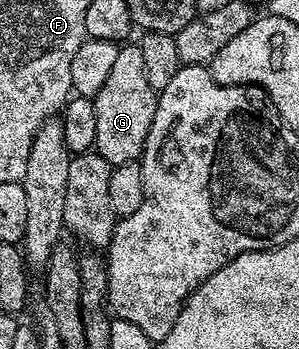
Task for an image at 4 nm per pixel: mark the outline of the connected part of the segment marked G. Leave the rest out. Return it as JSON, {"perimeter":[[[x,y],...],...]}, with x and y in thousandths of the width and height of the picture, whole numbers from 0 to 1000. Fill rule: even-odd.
{"perimeter":[[[431,120],[395,135],[371,203],[358,209],[344,246],[331,246],[324,272],[308,278],[324,398],[318,430],[368,476],[468,461],[505,350],[518,338],[532,264],[492,235],[478,183],[475,146],[455,123]]]}

